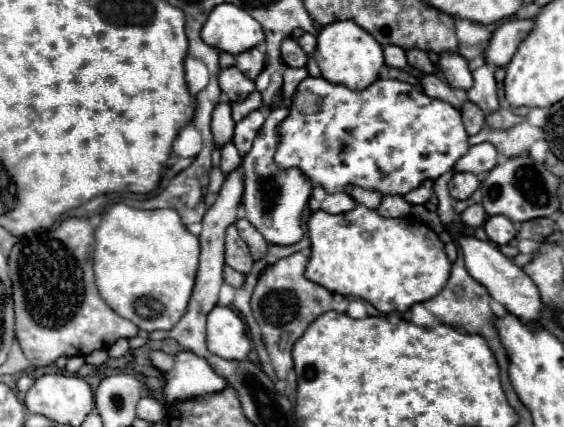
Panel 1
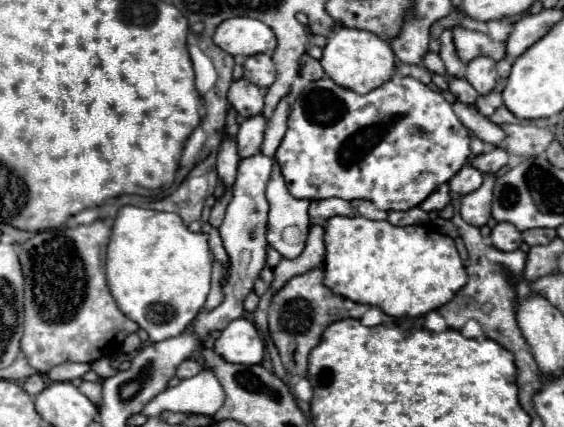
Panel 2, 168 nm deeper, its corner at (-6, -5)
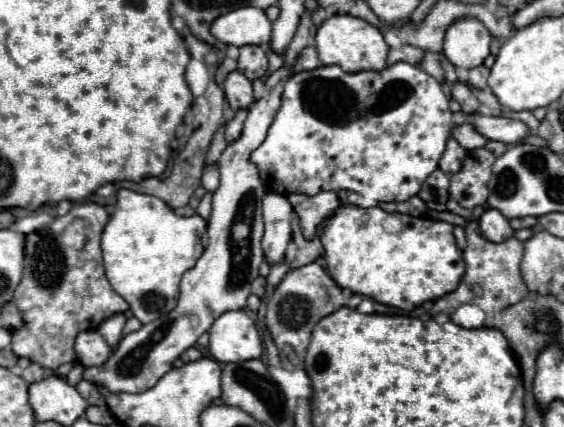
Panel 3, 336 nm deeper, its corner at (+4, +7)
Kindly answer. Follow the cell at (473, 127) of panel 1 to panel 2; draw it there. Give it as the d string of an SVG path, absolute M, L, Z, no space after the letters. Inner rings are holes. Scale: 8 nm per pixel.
M492 92L492 94L486 94L486 96L480 96L478 100L476 100L476 110L482 114L482 116L492 116L494 114L494 110L498 108L498 106L502 106L502 94L500 92Z

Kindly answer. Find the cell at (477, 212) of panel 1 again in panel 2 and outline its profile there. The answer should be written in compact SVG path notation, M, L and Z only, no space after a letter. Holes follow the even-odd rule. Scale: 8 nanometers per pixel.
M494 174L484 176L484 184L462 198L460 214L462 218L472 226L484 226L490 220L490 200L492 200L492 188L494 188Z

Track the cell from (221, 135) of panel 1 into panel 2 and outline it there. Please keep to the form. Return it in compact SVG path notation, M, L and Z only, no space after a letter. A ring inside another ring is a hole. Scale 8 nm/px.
M224 136L222 146L218 150L218 176L222 178L224 186L232 186L236 180L236 170L240 164L240 156L236 150L236 140L230 140L230 136Z

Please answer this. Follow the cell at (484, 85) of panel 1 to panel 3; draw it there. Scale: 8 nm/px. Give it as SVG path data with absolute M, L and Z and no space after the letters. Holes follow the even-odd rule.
M466 16L452 22L444 36L444 56L462 70L476 68L490 54L490 32L478 18Z

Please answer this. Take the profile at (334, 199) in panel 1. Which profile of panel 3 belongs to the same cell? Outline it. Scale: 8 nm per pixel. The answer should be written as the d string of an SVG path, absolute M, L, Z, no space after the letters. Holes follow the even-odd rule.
M320 192L312 198L304 194L288 194L288 200L300 218L300 228L306 240L312 240L316 228L340 206L336 192Z

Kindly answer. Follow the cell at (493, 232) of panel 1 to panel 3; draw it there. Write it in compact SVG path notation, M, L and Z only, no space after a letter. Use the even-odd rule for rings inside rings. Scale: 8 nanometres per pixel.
M488 208L480 220L478 220L480 232L484 238L488 238L490 242L504 242L506 238L510 238L514 234L512 226L508 224L508 218L504 218L500 212L496 212L494 208Z

